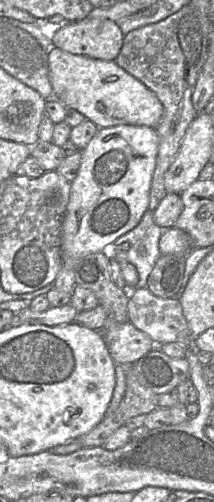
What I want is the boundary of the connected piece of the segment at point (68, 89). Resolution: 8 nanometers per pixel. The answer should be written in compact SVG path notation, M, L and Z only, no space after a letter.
M54 47L48 56L53 98L91 120L98 128L137 125L156 128L163 105L153 91L120 67L115 60L94 59Z

